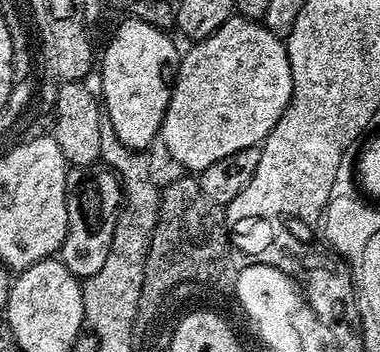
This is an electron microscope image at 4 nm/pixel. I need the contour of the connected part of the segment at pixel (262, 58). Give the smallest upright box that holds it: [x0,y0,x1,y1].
[159,17,291,173]

